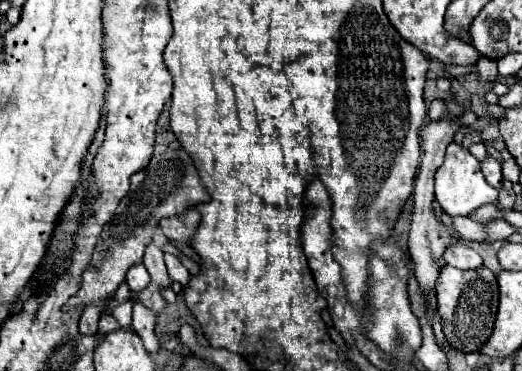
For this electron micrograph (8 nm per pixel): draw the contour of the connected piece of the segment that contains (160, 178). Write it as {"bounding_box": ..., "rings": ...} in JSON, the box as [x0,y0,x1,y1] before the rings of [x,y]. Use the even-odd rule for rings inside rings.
{"bounding_box":[65,147,209,311],"rings":[[[181,147],[167,149],[159,155],[153,155],[149,165],[131,177],[129,193],[121,199],[109,223],[103,225],[103,231],[97,237],[93,255],[91,255],[91,261],[81,275],[79,291],[69,299],[69,303],[65,305],[65,311],[73,307],[85,309],[87,305],[109,299],[117,291],[117,287],[125,281],[127,271],[133,265],[143,261],[145,247],[153,241],[159,221],[165,217],[175,217],[185,213],[187,209],[193,207],[193,199],[195,199],[195,205],[205,203],[209,201],[209,193],[201,183],[201,177],[197,173],[197,167],[191,155],[185,153]]]}

